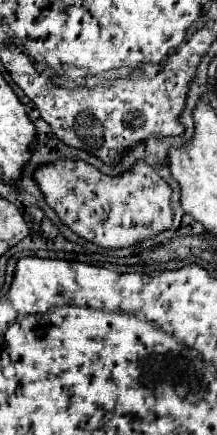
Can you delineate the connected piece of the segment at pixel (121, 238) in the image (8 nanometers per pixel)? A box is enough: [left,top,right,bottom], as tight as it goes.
[32,158,172,248]

